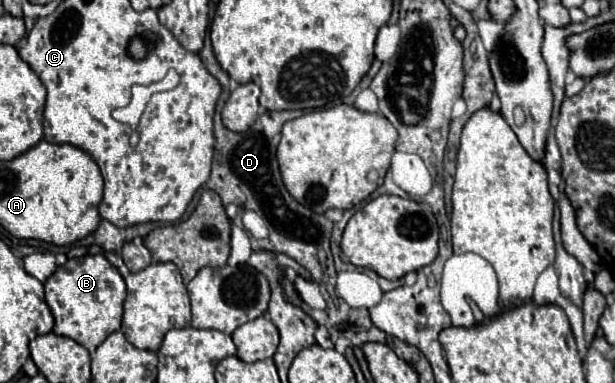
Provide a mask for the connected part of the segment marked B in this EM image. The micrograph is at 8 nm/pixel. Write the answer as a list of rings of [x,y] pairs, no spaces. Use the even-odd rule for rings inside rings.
[[[103,255],[69,259],[55,271],[55,275],[51,275],[51,279],[45,281],[45,299],[55,317],[53,331],[57,335],[75,339],[91,353],[99,343],[105,341],[107,335],[119,331],[121,315],[125,313],[125,297],[127,289],[124,278]]]

